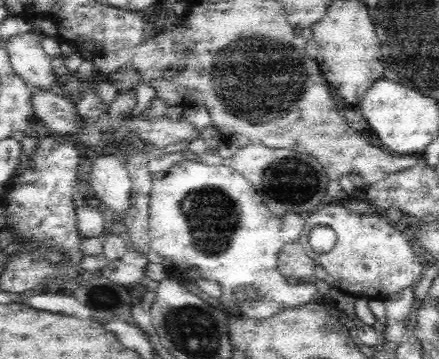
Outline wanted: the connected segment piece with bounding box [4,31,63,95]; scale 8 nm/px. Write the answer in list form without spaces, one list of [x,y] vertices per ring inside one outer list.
[[[28,31],[4,40],[4,49],[12,70],[25,82],[28,89],[44,87],[62,95],[52,74],[50,59],[44,54],[41,41]]]

